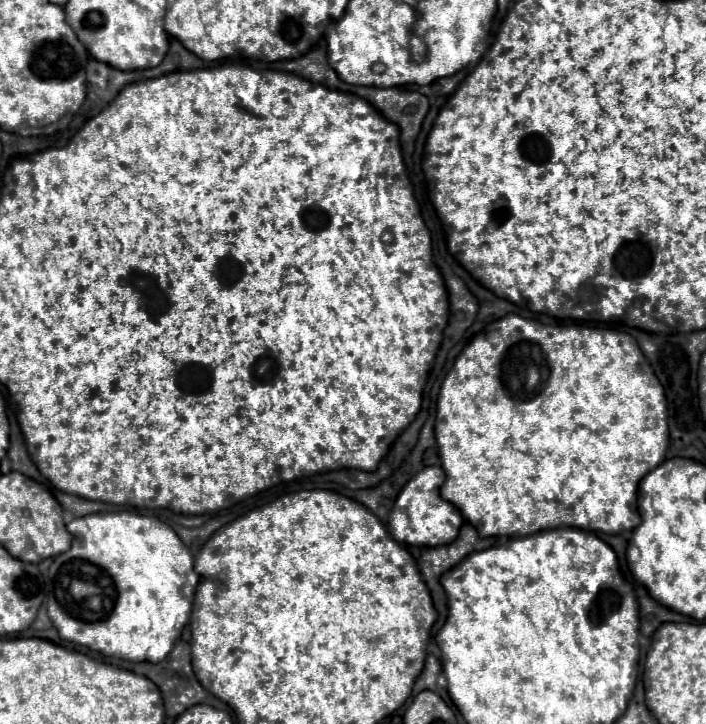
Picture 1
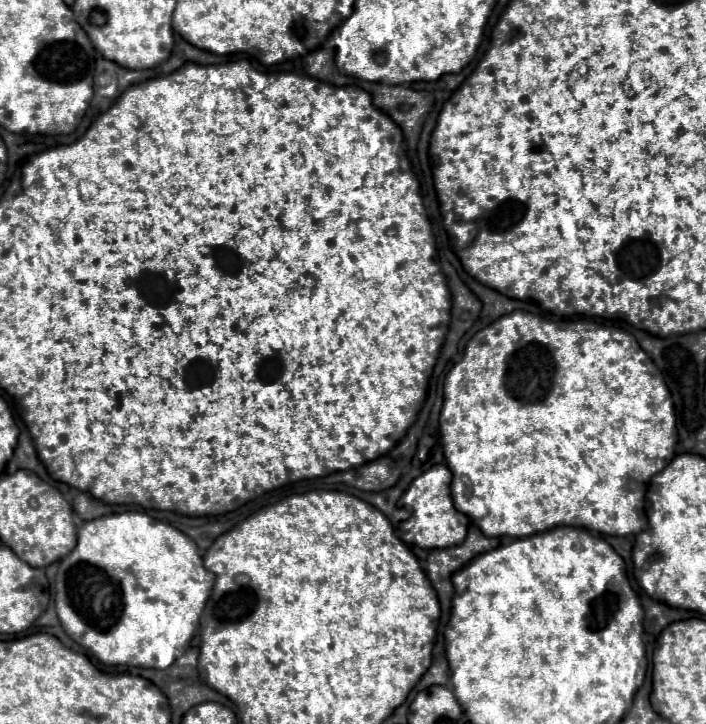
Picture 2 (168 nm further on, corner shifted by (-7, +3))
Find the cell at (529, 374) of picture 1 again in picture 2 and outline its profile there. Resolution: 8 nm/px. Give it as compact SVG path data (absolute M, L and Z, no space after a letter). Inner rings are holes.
M522 310L498 318L494 324L486 326L484 330L480 330L470 338L464 350L464 358L448 372L444 382L440 436L446 464L454 474L452 498L456 510L466 514L486 536L512 536L512 538L524 538L530 534L550 530L554 526L574 526L606 536L628 536L646 530L648 526L648 518L644 512L646 486L656 472L660 472L670 464L677 443L676 418L670 392L662 382L660 370L656 368L652 358L638 346L632 334L618 328L606 328L585 318L550 322Z

